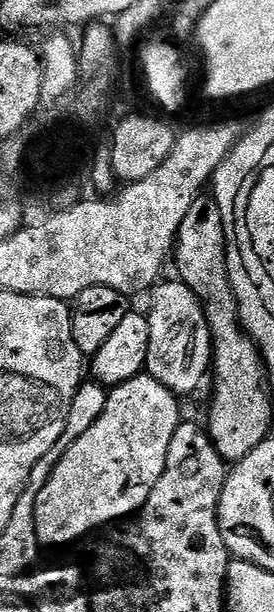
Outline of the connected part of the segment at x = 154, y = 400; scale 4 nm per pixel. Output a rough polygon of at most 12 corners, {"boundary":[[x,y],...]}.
{"boundary":[[146,373],[37,493],[44,548],[139,513],[181,422]]}

